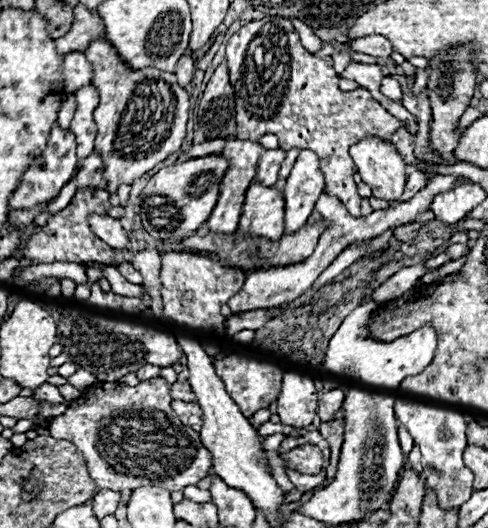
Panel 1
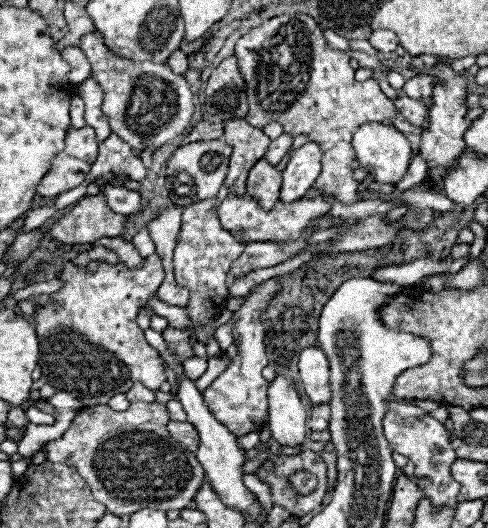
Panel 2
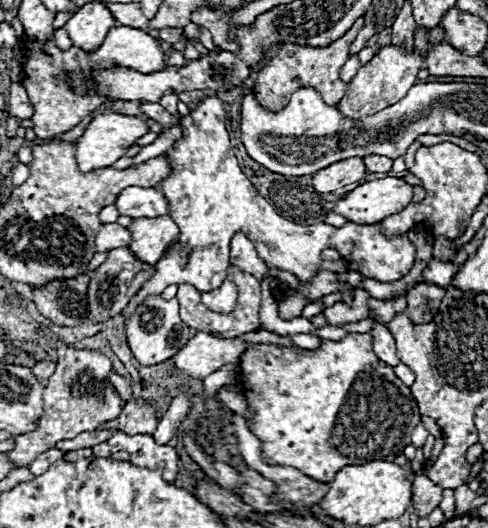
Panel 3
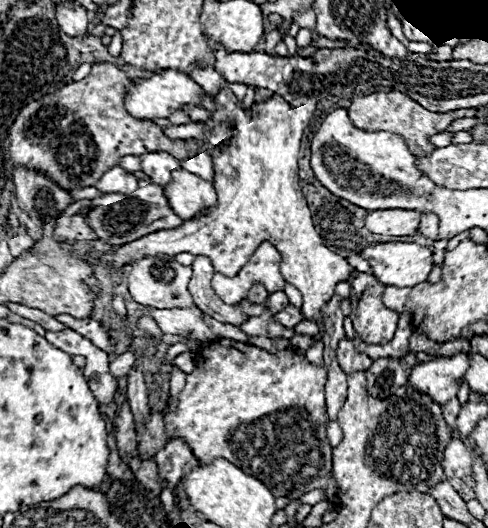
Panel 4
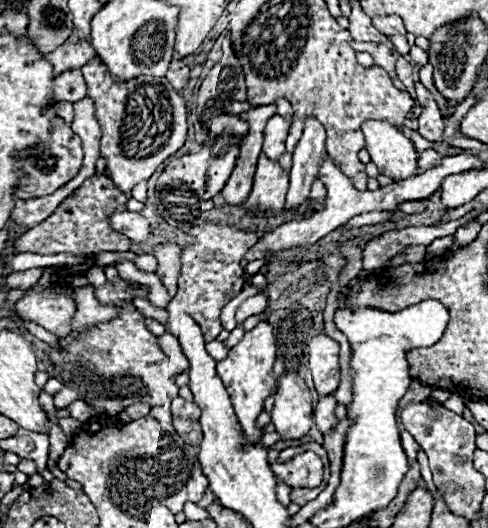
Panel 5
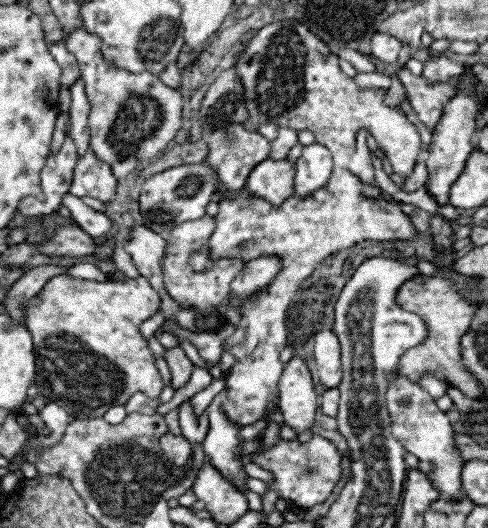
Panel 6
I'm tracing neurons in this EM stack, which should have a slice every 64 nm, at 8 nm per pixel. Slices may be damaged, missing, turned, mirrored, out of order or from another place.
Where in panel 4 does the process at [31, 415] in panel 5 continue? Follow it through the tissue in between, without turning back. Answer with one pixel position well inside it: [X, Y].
[227, 495]

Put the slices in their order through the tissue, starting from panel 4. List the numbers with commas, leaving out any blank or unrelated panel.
4, 3, 6, 2, 1, 5

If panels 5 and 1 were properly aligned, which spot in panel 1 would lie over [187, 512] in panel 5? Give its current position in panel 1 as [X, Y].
[186, 493]

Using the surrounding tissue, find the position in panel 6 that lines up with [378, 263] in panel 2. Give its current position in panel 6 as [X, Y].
[390, 249]

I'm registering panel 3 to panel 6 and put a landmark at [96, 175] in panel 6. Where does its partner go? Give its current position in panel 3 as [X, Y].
[137, 412]

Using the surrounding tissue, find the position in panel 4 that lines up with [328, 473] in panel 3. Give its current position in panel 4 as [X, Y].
[213, 458]

